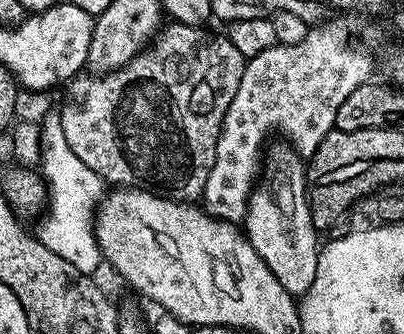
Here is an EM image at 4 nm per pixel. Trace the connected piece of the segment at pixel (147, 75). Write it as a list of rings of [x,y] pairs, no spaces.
[[[166,22],[161,30],[157,32],[152,43],[141,51],[127,65],[123,65],[117,71],[104,73],[82,73],[76,79],[70,79],[64,88],[66,103],[59,107],[62,119],[63,137],[67,137],[67,145],[71,145],[71,153],[87,165],[96,175],[109,185],[128,185],[130,188],[144,188],[146,191],[156,192],[170,199],[193,201],[204,192],[207,185],[207,177],[211,173],[211,165],[217,160],[217,146],[221,126],[227,117],[227,109],[239,89],[239,81],[243,77],[243,69],[247,62],[246,56],[235,49],[235,45],[224,34],[212,35],[205,27],[192,27],[182,23]]]

